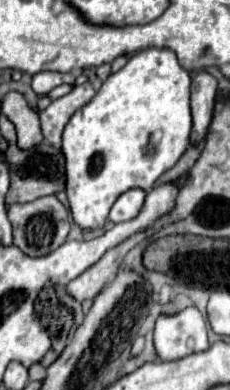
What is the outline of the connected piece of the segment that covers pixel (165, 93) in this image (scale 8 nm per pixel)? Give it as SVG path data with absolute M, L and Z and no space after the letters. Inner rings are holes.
M148 48L136 52L120 72L110 74L102 82L102 88L96 92L96 96L84 108L80 108L66 124L62 136L62 152L66 156L66 194L70 200L70 212L74 222L82 230L104 228L108 212L116 198L132 188L150 190L152 184L166 170L170 170L188 150L190 134L190 74L178 64L174 52L170 52L168 48ZM156 130L162 130L162 140L154 144L152 152L148 152L148 138Z

